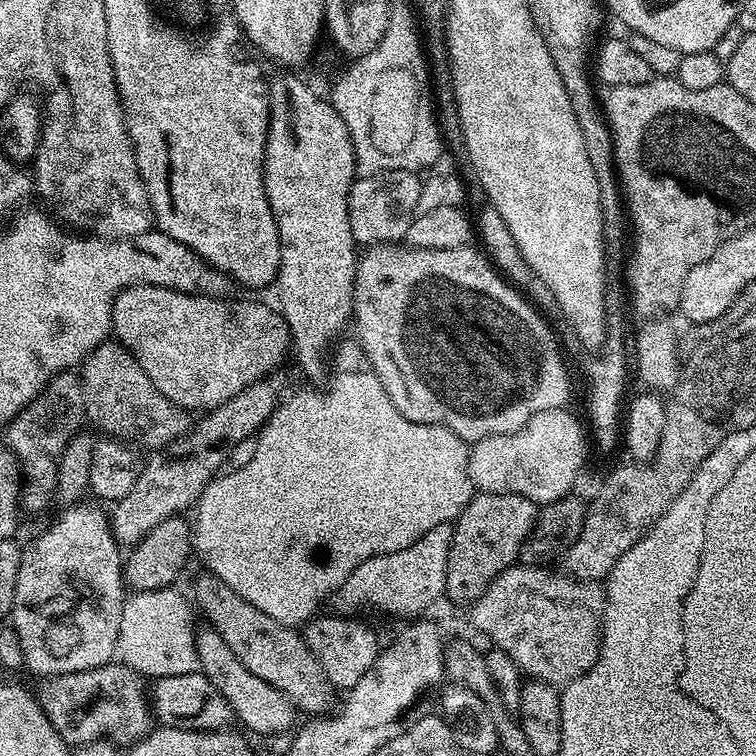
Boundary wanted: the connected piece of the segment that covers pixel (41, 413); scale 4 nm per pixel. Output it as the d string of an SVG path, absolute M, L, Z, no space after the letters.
M75 371L61 372L3 429L3 443L16 456L22 473L22 508L25 513L40 512L56 495L56 475L62 450L85 423L84 385Z

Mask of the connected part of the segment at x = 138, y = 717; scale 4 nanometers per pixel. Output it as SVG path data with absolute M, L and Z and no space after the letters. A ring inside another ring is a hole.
M109 662L85 672L50 676L39 681L38 699L46 718L69 746L105 738L117 746L137 744L154 727L145 677L123 662ZM145 684L145 688L144 688Z

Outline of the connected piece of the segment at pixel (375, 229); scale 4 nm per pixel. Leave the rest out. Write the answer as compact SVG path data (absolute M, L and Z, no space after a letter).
M390 170L364 174L353 183L348 195L350 230L357 245L375 246L400 242L407 237L410 222L418 215L418 198L422 180L416 172Z

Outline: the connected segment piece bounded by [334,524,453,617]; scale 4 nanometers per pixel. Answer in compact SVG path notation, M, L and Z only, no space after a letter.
M452 524L434 526L414 546L406 546L406 550L398 550L394 554L382 554L362 562L350 578L334 594L334 601L341 613L352 614L356 604L381 604L384 608L393 608L402 615L411 617L420 614L427 604L435 602L439 596L445 595L444 583L448 577L448 559L450 558L450 542L452 541Z

